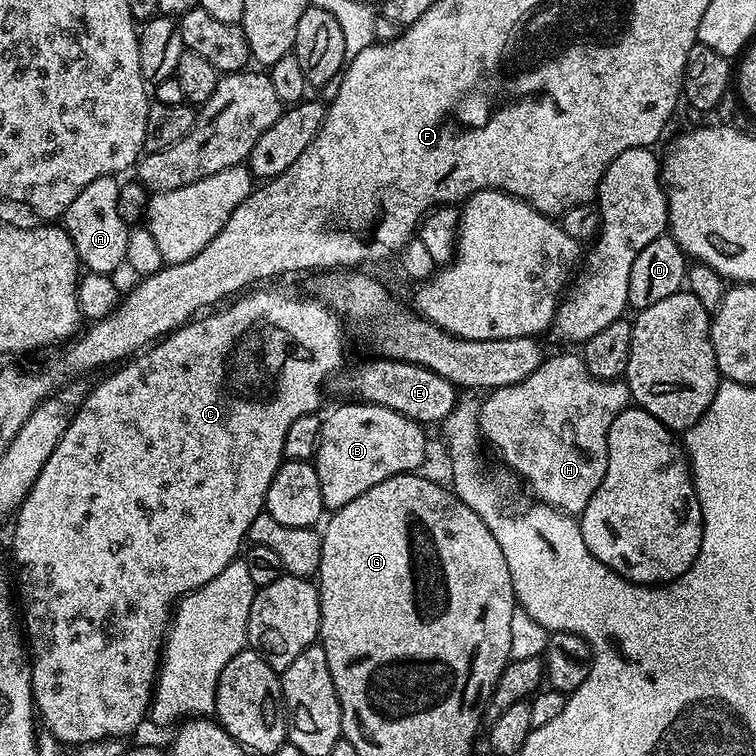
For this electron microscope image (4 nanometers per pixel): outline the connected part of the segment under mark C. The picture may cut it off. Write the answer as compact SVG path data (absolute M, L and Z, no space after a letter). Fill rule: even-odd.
M272 286L257 287L199 318L189 320L135 358L121 363L114 370L117 372L106 377L97 388L93 387L84 399L84 407L69 422L58 446L54 446L54 454L46 458L46 466L42 466L27 498L14 513L16 525L12 528L12 556L20 563L18 596L24 599L22 628L30 649L32 702L39 723L41 720L48 727L45 728L47 735L61 745L79 746L95 740L128 738L146 720L164 638L176 605L188 593L206 586L210 578L218 578L218 574L222 574L222 570L241 555L240 543L245 543L250 522L265 511L270 482L274 482L274 474L278 474L285 461L286 430L290 430L298 417L321 411L320 387L327 382L328 376L330 380L345 367L344 328L339 324L337 313L323 299L299 296L292 288L268 287Z

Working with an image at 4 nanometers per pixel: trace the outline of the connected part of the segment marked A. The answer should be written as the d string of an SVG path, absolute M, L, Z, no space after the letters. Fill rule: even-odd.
M116 176L94 178L90 186L86 186L70 202L62 217L62 227L67 230L68 237L74 242L74 250L78 254L81 265L89 272L115 273L115 268L125 263L127 258L127 240L130 225L122 222L122 214L118 214L118 190L121 181Z

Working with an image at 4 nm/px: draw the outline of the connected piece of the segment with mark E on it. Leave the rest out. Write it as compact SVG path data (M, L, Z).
M375 359L368 361L361 368L349 367L335 377L334 384L336 383L337 390L344 395L341 397L356 397L366 404L381 404L421 426L439 425L452 413L458 399L458 389L446 377L405 360Z

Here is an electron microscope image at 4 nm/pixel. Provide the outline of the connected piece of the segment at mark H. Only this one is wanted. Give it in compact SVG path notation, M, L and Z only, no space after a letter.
M549 355L521 384L491 389L480 406L480 434L496 447L496 452L521 476L528 480L535 499L565 514L583 512L586 502L604 477L608 465L608 435L618 414L629 407L627 383L600 380L588 372L583 359L576 356Z

